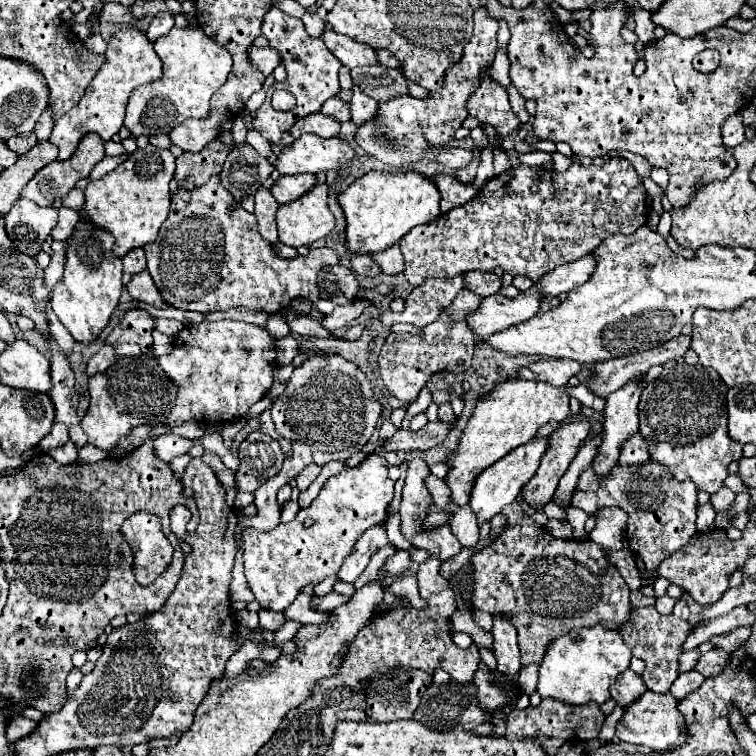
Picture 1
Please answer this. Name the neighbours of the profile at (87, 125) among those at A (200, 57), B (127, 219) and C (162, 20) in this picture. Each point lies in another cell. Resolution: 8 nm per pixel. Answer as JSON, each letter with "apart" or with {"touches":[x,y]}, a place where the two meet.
{"A":{"touches":[145,84]},"B":"apart","C":{"touches":[148,38]}}

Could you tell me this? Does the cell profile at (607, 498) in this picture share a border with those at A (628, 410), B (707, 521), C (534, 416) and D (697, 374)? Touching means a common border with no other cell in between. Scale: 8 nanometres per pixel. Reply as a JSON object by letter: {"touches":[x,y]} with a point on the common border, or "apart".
{"A":{"touches":[603,476]},"B":{"touches":[696,518]},"C":"apart","D":{"touches":[673,476]}}

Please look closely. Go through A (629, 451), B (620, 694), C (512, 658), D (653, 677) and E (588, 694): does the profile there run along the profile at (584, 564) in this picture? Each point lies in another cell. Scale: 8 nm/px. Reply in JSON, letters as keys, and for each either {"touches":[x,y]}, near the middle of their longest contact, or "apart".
{"A":"apart","B":"apart","C":{"touches":[517,635]},"D":{"touches":[626,621]},"E":{"touches":[575,628]}}

